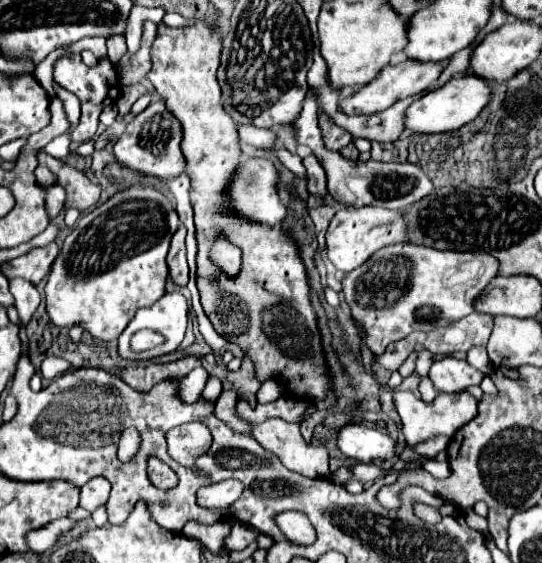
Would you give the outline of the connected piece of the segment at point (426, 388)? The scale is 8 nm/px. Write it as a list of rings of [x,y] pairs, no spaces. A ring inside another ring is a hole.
[[[423,378],[421,384],[419,384],[419,392],[421,392],[421,400],[423,402],[433,402],[435,396],[437,396],[437,390],[433,386],[433,382],[429,378]]]

